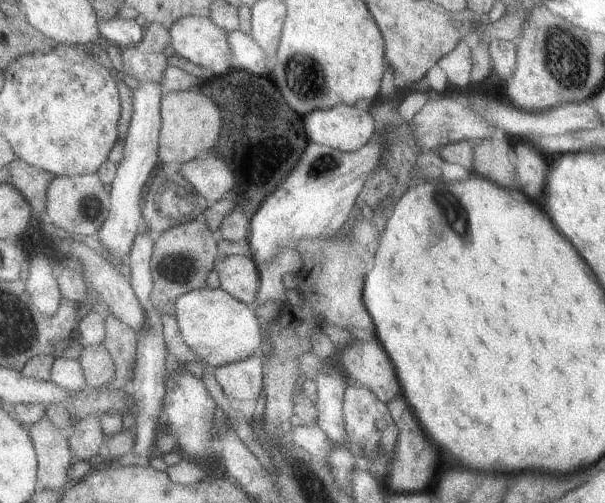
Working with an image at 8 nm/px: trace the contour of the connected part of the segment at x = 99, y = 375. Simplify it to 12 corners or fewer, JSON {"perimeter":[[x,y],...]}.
{"perimeter":[[106,346],[84,348],[80,364],[90,388],[112,386],[118,368]]}

